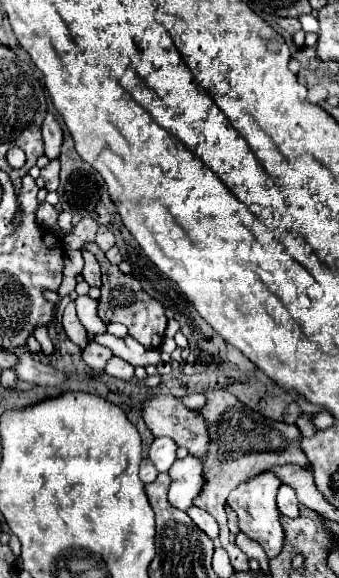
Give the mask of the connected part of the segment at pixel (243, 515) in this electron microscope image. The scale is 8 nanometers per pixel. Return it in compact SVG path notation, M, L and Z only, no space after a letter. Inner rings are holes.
M264 470L264 472L250 476L242 484L238 484L228 496L228 504L238 512L240 530L248 538L256 540L266 550L268 558L274 558L280 552L282 540L284 540L284 532L280 526L280 512L276 508L276 492L278 492L280 484L282 484L282 480L278 476L274 476L272 470Z

